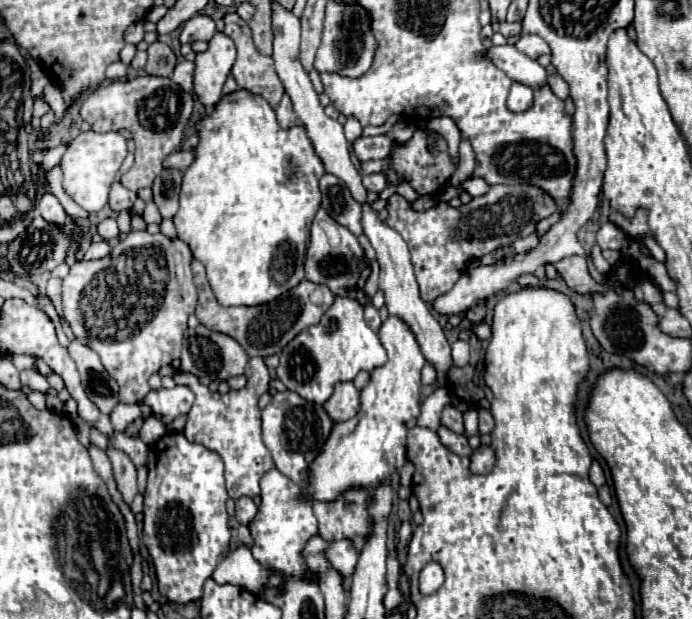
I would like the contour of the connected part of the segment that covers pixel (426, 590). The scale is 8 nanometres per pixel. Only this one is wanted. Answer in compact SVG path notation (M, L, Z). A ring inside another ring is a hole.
M436 562L428 563L419 575L419 589L423 595L435 593L444 582L442 567Z

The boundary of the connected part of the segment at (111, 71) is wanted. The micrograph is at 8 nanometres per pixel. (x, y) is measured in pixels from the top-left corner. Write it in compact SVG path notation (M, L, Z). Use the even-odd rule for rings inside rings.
M116 61L116 63L112 63L112 65L106 69L106 77L108 77L108 79L122 79L122 77L126 77L128 67L130 67L130 65L126 65L126 63L122 63L122 61Z

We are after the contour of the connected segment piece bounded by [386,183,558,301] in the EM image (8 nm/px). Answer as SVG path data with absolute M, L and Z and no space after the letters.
M492 185L486 195L474 197L468 205L458 209L448 203L438 203L428 211L412 211L410 203L392 195L388 199L388 219L386 223L396 229L410 247L412 265L416 281L420 285L420 295L424 301L434 301L436 297L448 293L460 275L466 271L470 259L480 259L498 247L514 243L518 237L526 237L536 231L536 225L556 213L554 199L536 185Z

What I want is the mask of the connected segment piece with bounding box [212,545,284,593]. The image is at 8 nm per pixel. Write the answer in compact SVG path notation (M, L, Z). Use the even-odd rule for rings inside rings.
M240 545L238 549L230 551L216 567L214 571L216 583L234 583L240 587L246 587L250 593L258 593L262 585L282 587L284 577L262 567L250 553L246 545Z

